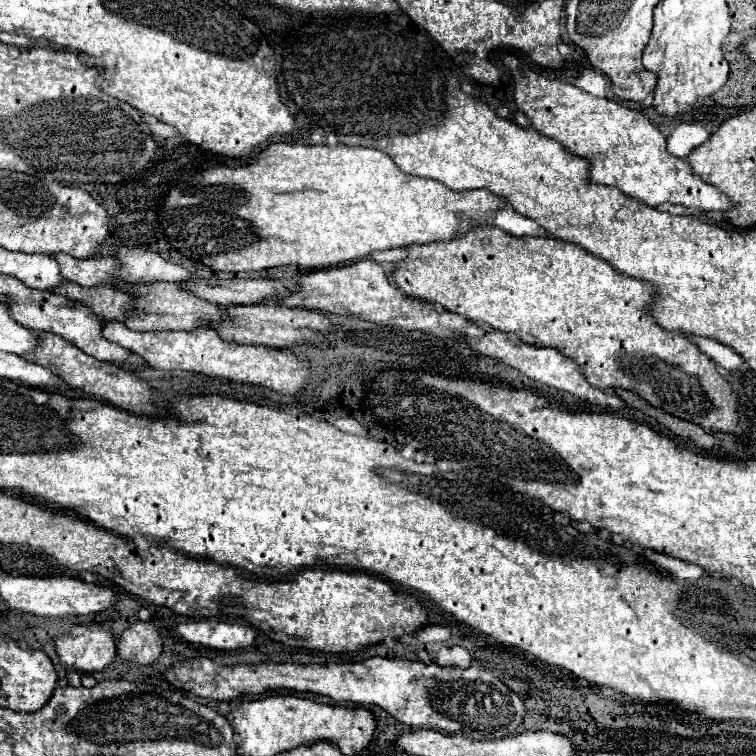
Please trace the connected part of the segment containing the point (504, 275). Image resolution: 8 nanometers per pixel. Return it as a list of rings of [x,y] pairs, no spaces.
[[[475,224],[467,234],[459,236],[459,238],[453,238],[453,240],[443,240],[443,242],[432,242],[425,245],[411,245],[406,247],[408,250],[408,256],[401,260],[395,270],[393,270],[393,280],[395,284],[399,282],[399,286],[415,296],[415,298],[423,298],[427,302],[435,302],[435,304],[441,304],[445,310],[449,312],[455,312],[455,314],[461,314],[465,316],[467,320],[475,322],[477,326],[491,326],[495,330],[503,330],[503,332],[513,332],[517,334],[523,342],[531,344],[531,346],[549,346],[549,348],[555,348],[559,352],[563,352],[567,358],[571,358],[579,368],[581,372],[585,374],[587,382],[595,388],[625,388],[625,390],[631,390],[635,394],[639,394],[641,398],[645,398],[651,406],[657,406],[657,408],[663,408],[665,412],[677,416],[677,418],[683,418],[683,420],[689,420],[693,424],[699,424],[703,428],[713,428],[713,430],[723,430],[723,432],[731,432],[737,424],[737,394],[731,390],[731,386],[727,384],[725,378],[721,378],[717,374],[717,366],[711,358],[707,358],[695,344],[689,342],[689,338],[685,338],[683,334],[677,334],[677,332],[667,332],[663,330],[649,314],[647,306],[651,304],[651,286],[641,282],[641,280],[635,280],[635,278],[627,278],[623,274],[619,274],[617,270],[613,270],[607,262],[603,262],[601,258],[595,258],[591,256],[589,252],[585,252],[581,246],[577,244],[571,244],[571,242],[563,242],[563,240],[555,240],[555,238],[539,238],[539,236],[523,236],[523,238],[517,238],[517,236],[511,236],[507,232],[503,232],[501,228],[497,226],[491,226],[491,224]]]

